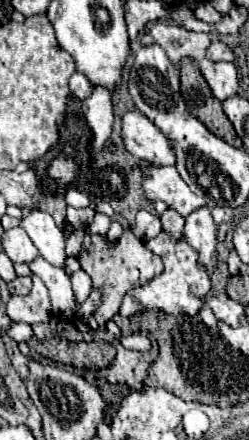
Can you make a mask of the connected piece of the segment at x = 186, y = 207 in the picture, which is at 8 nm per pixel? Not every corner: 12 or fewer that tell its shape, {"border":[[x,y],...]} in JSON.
{"border":[[142,166],[142,190],[184,218],[206,206],[174,166]]}

